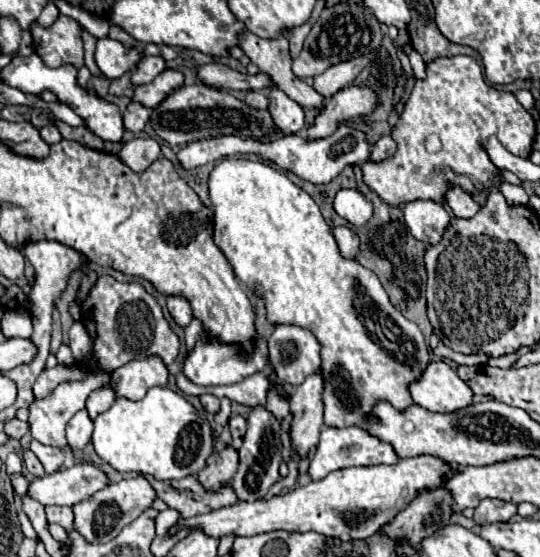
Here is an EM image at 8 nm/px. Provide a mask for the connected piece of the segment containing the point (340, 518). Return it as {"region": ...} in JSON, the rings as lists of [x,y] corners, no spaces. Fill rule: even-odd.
{"region":[[[420,455],[412,459],[400,459],[396,465],[372,465],[372,467],[350,467],[330,473],[320,481],[310,481],[308,485],[296,485],[284,495],[274,495],[272,499],[260,499],[254,503],[238,501],[228,507],[214,509],[210,513],[180,519],[176,527],[170,529],[176,535],[182,529],[202,531],[208,537],[220,539],[224,535],[260,535],[268,531],[316,531],[324,537],[338,537],[340,541],[368,539],[378,533],[384,525],[392,523],[396,513],[404,511],[420,491],[432,491],[440,487],[452,473],[452,465],[434,455]]]}

